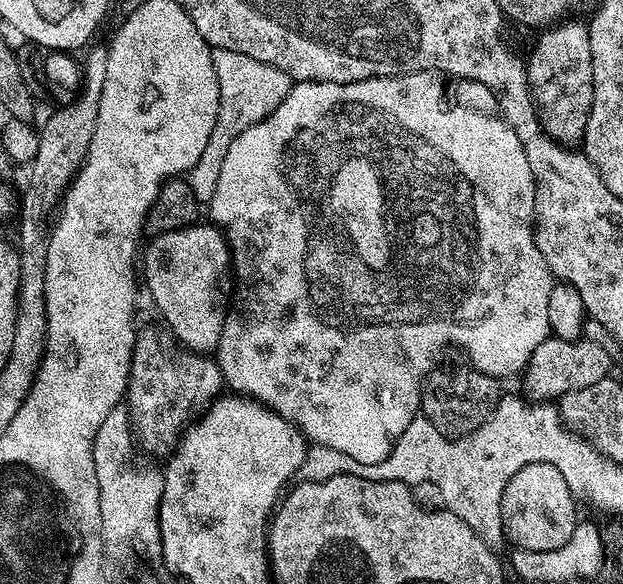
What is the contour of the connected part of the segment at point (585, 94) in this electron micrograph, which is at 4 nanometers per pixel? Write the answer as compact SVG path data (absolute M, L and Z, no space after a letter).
M567 17L544 26L531 47L531 56L525 59L527 84L531 90L531 100L535 103L535 112L539 115L539 124L550 139L564 145L575 145L582 140L593 99L593 53L589 53L587 23L573 18Z

